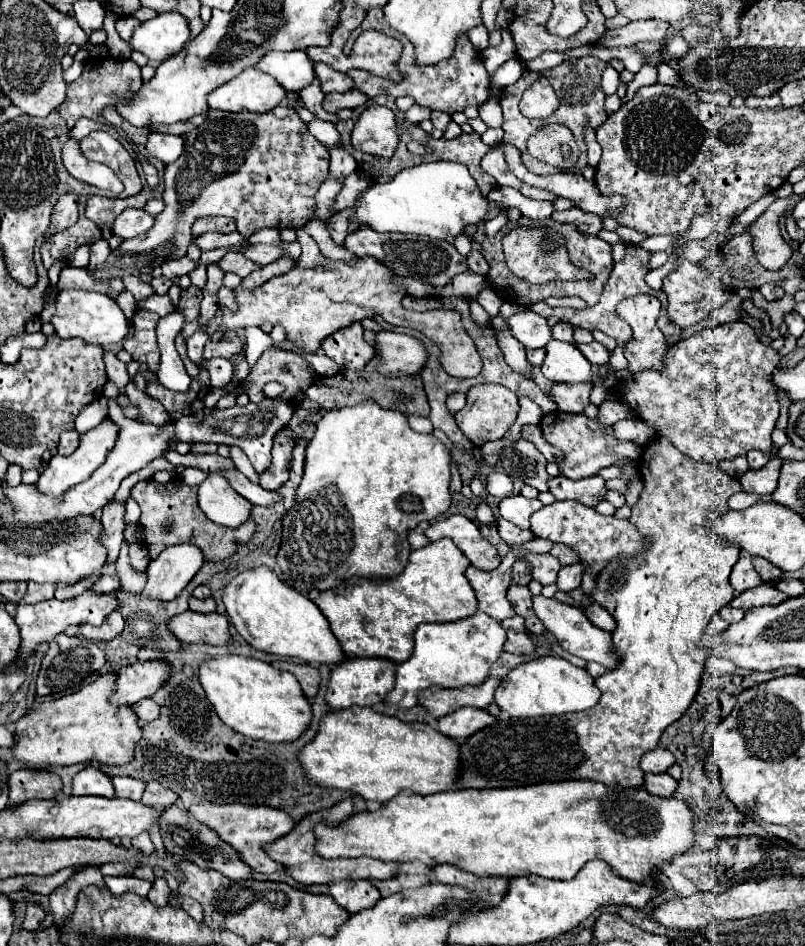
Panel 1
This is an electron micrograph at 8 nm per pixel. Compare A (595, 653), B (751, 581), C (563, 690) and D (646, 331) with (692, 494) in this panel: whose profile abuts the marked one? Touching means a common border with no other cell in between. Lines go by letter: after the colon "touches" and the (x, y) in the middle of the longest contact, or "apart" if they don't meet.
A: touches (617, 652)
B: touches (730, 574)
C: touches (564, 713)
D: apart

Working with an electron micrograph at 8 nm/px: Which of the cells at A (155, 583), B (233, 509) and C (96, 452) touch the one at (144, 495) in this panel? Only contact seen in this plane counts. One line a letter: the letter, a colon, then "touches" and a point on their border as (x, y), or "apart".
A: touches (178, 544)
B: touches (210, 519)
C: apart

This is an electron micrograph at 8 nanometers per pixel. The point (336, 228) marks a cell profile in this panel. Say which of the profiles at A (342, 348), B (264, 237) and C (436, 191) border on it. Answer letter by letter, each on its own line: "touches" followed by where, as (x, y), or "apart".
A: apart
B: apart
C: touches (351, 217)

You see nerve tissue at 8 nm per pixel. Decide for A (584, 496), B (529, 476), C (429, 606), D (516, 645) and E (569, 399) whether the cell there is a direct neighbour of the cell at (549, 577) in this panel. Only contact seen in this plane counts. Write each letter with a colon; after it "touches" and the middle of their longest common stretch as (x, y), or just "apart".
A: apart
B: apart
C: apart
D: apart
E: apart

